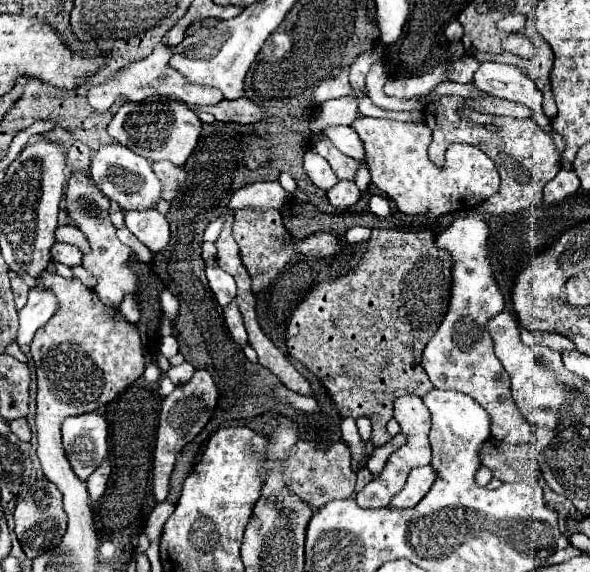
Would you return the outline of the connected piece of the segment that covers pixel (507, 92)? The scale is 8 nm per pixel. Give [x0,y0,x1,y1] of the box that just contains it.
[472,62,564,152]

